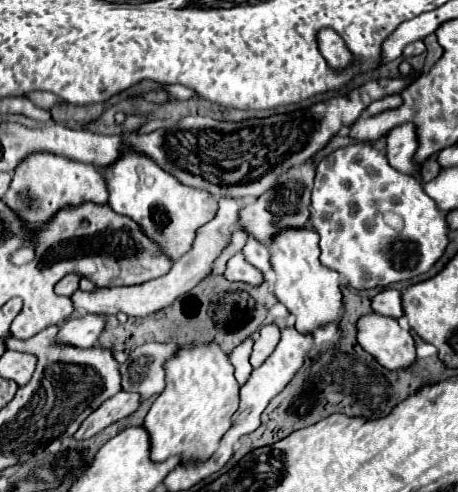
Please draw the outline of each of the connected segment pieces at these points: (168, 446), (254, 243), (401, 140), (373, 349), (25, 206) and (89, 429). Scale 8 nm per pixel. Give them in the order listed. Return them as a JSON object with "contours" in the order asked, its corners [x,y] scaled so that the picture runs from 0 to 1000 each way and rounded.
{"contours":[[[[397,703],[397,715],[367,732],[362,789],[336,813],[310,862],[328,886],[328,935],[354,939],[371,927],[393,927],[393,943],[454,935],[507,866],[507,841],[520,833],[524,817],[520,793],[511,744],[480,703]]],[[[541,484],[541,488],[537,488],[537,500],[528,504],[528,516],[533,516],[533,524],[537,524],[555,545],[563,545],[572,557],[581,557],[581,553],[594,549],[594,541],[590,541],[590,512],[585,512],[585,504],[581,504],[576,496],[568,496],[563,488]]],[[[904,252],[865,256],[843,272],[843,317],[856,341],[895,354],[904,362],[917,362],[917,350],[900,325],[908,301],[913,301],[913,285],[908,285]]],[[[808,638],[782,650],[782,695],[808,715],[830,744],[847,752],[878,752],[908,736],[908,703],[900,679],[882,671],[869,650]]],[[[70,313],[31,346],[22,386],[9,398],[9,415],[31,423],[44,439],[44,451],[57,467],[79,476],[105,447],[144,419],[175,419],[188,411],[231,415],[236,411],[236,378],[223,350],[201,333],[157,329],[118,313]]],[[[262,793],[253,805],[245,805],[240,813],[231,813],[214,833],[205,833],[170,870],[170,878],[162,882],[166,894],[183,894],[183,890],[201,890],[205,882],[214,882],[218,874],[227,874],[231,866],[240,866],[245,858],[258,858],[275,846],[284,846],[288,837],[297,837],[306,825],[306,809],[297,805],[297,797],[271,797]]]]}

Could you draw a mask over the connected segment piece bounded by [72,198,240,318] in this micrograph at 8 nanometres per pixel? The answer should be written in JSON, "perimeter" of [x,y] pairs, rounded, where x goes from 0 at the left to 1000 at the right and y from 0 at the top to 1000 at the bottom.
{"perimeter":[[[480,402],[476,411],[476,431],[472,431],[472,443],[459,447],[445,463],[432,467],[428,476],[428,488],[419,496],[419,504],[376,537],[371,553],[341,565],[341,569],[328,569],[319,577],[306,577],[306,581],[266,581],[266,585],[210,585],[205,593],[162,593],[157,602],[157,614],[166,626],[183,626],[192,630],[197,638],[262,638],[271,634],[275,642],[297,642],[297,646],[314,646],[314,642],[328,642],[362,622],[371,622],[393,598],[419,589],[424,581],[432,581],[450,561],[454,553],[463,549],[463,533],[476,524],[476,516],[485,512],[485,504],[498,496],[498,484],[507,476],[507,463],[520,447],[520,411],[507,407],[507,402]]]}

